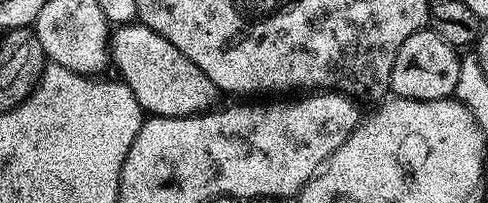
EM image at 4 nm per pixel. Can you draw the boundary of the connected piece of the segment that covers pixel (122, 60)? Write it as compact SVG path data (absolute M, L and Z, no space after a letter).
M138 22L118 25L110 33L110 63L115 64L118 79L133 90L133 98L143 107L144 113L153 116L194 116L210 109L216 103L217 89L200 68L169 38L161 38L149 26Z

